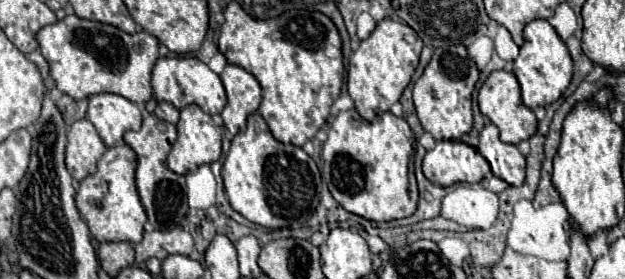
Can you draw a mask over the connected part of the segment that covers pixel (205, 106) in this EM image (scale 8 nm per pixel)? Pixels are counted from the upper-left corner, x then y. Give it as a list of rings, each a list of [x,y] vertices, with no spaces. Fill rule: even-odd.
[[[160,57],[152,71],[152,91],[158,103],[168,101],[168,103],[174,103],[174,107],[178,109],[194,103],[202,111],[214,115],[214,113],[220,113],[226,105],[226,93],[220,77],[196,57]]]

